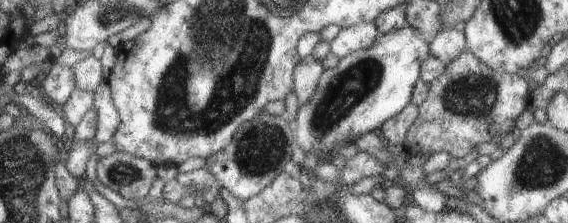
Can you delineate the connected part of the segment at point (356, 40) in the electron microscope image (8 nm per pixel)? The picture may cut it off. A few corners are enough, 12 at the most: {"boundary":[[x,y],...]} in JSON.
{"boundary":[[373,22],[340,31],[328,51],[340,59],[370,47],[377,38]]}

